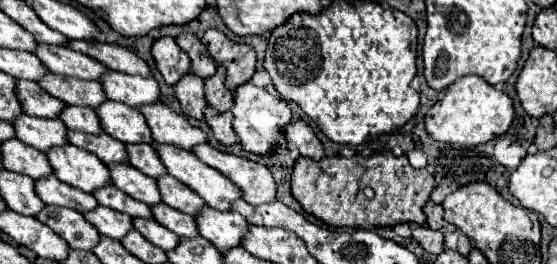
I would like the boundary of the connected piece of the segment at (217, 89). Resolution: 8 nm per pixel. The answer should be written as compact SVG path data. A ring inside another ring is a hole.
M219 65L215 77L209 77L205 81L205 97L209 107L217 111L227 111L233 107L233 93L225 89L225 69Z

